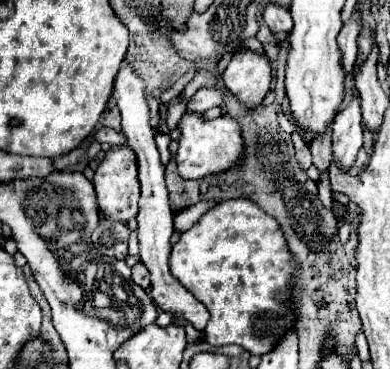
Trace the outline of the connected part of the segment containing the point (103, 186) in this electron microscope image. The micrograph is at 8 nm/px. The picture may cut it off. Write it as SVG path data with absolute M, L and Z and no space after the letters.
M127 145L111 147L111 151L107 151L105 159L95 171L93 185L97 191L97 205L103 219L123 221L123 223L127 223L129 219L135 219L137 201L139 201L139 181L135 173L135 155L131 153L131 149L127 149Z

